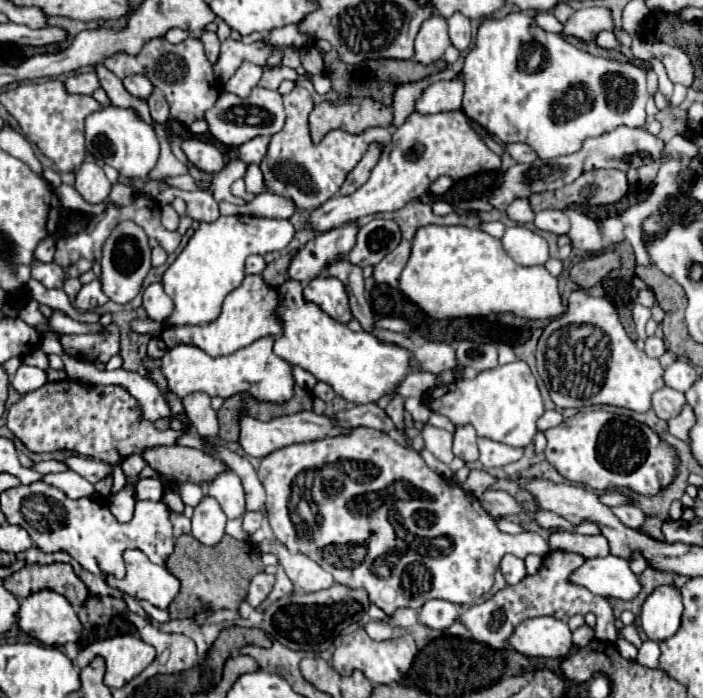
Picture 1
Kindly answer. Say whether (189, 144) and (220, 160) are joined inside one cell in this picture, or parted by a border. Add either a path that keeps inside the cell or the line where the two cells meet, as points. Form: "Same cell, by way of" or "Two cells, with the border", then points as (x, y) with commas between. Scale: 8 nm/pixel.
Same cell, by way of (207, 150)

